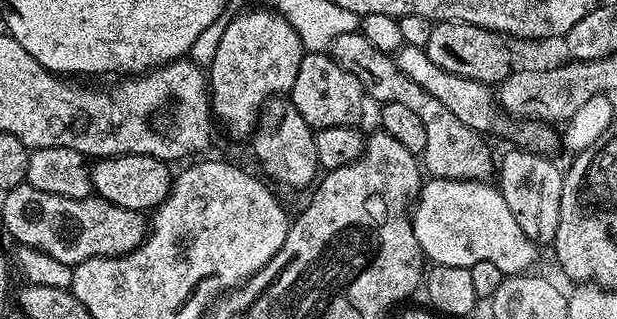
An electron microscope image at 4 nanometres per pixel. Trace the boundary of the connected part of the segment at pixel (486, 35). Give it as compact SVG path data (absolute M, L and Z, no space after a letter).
M439 23L434 26L431 41L427 41L425 52L439 69L455 73L459 77L474 79L486 85L498 85L507 78L514 66L513 55L509 52L506 36L498 35L491 29L466 23Z

